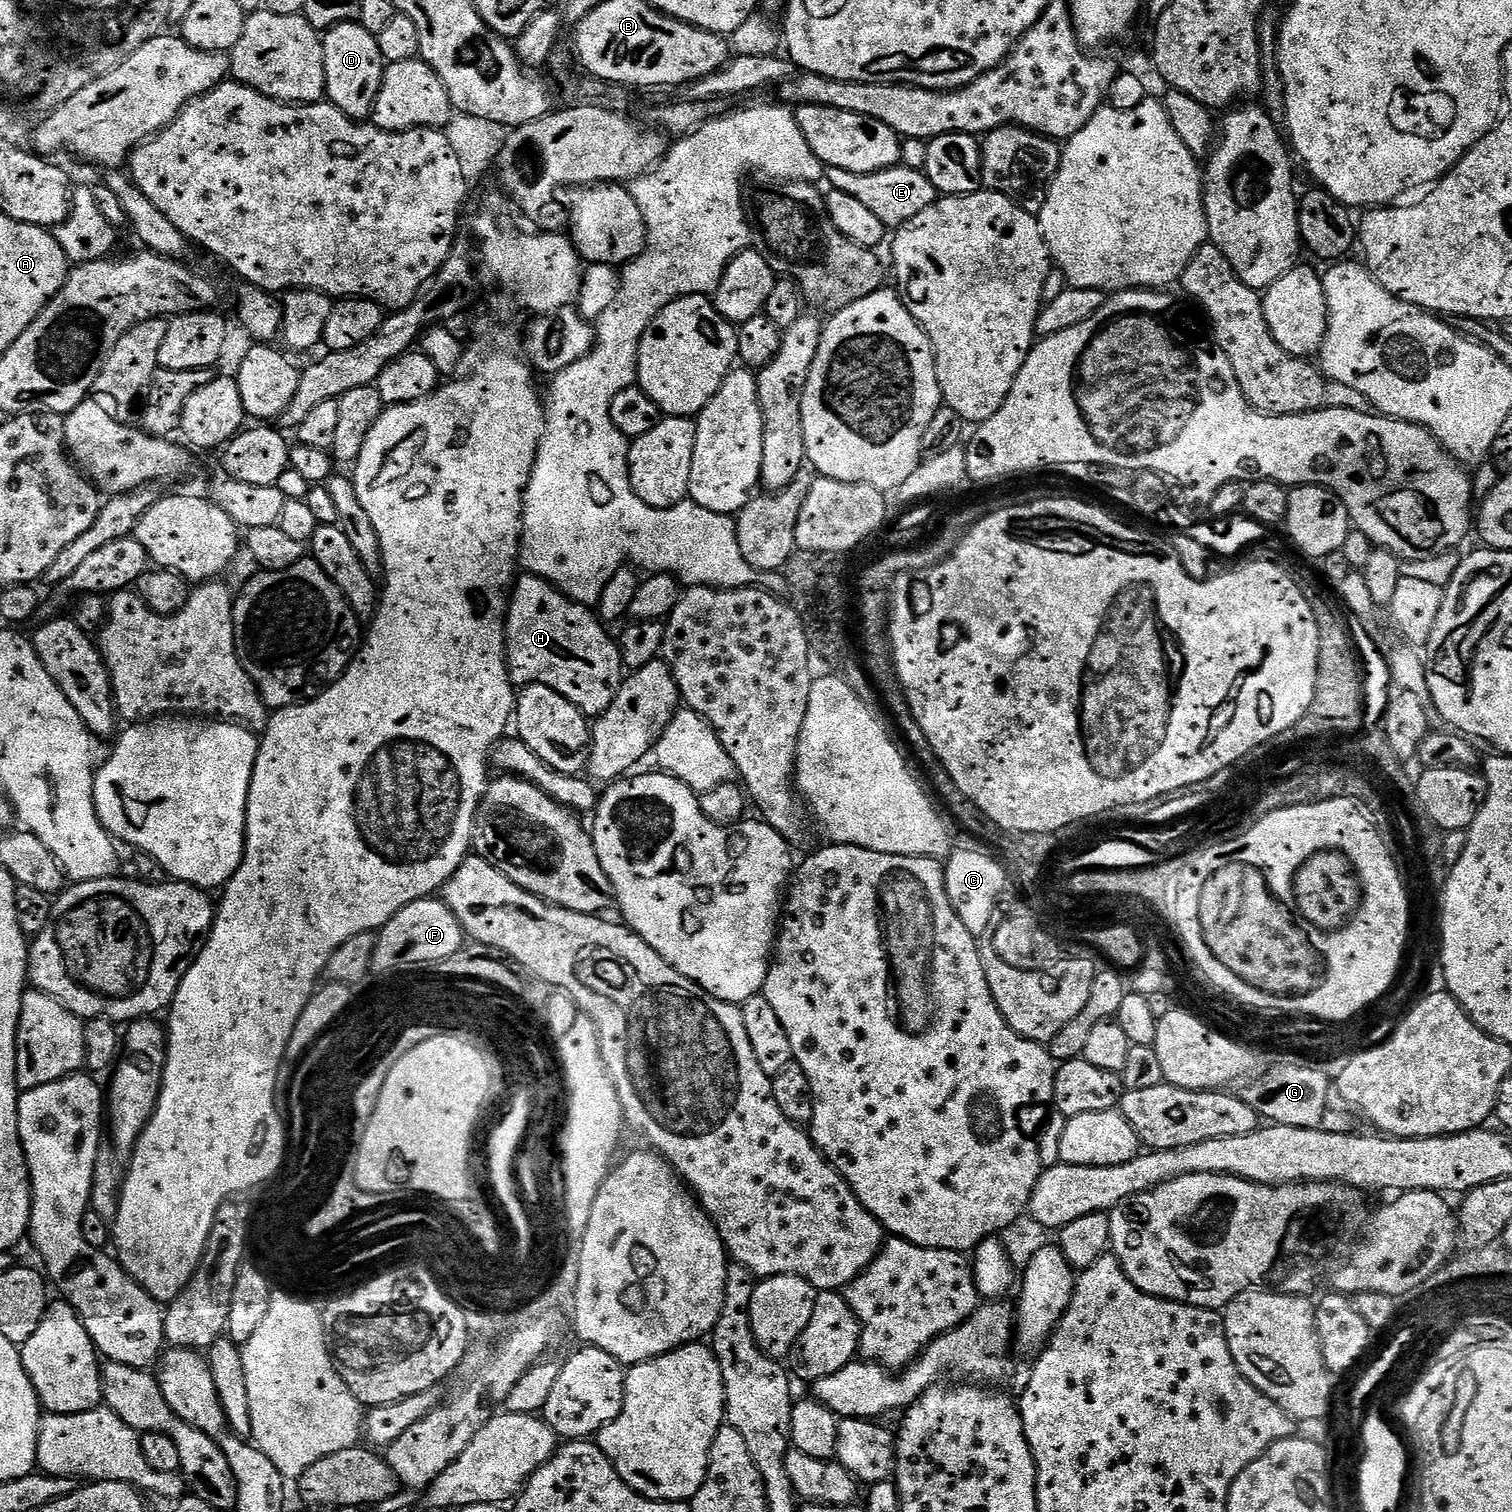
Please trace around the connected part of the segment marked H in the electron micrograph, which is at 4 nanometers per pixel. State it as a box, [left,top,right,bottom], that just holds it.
[504,575,626,716]

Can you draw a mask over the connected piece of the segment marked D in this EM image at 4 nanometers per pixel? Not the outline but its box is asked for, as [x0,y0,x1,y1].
[323,23,385,122]

